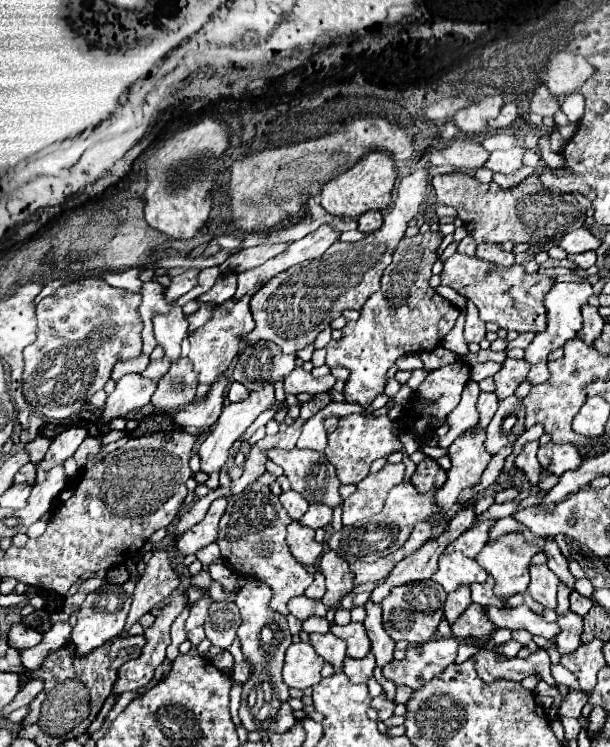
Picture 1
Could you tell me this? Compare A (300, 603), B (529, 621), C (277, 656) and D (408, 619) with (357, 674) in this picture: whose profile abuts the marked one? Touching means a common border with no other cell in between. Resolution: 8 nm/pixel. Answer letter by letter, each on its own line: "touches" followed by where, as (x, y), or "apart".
A: apart
B: apart
C: apart
D: apart

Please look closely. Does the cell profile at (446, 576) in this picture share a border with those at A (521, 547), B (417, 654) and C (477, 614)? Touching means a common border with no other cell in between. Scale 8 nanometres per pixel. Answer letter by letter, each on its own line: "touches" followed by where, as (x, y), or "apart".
A: touches (481, 566)
B: apart
C: apart

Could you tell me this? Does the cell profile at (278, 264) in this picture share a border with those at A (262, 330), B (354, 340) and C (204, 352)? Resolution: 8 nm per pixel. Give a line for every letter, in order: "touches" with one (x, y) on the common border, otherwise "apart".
A: touches (299, 263)
B: apart
C: touches (244, 294)

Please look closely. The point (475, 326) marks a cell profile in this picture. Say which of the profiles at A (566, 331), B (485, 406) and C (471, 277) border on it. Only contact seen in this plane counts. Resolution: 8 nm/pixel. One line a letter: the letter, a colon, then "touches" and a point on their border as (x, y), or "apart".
A: apart
B: apart
C: touches (478, 310)

